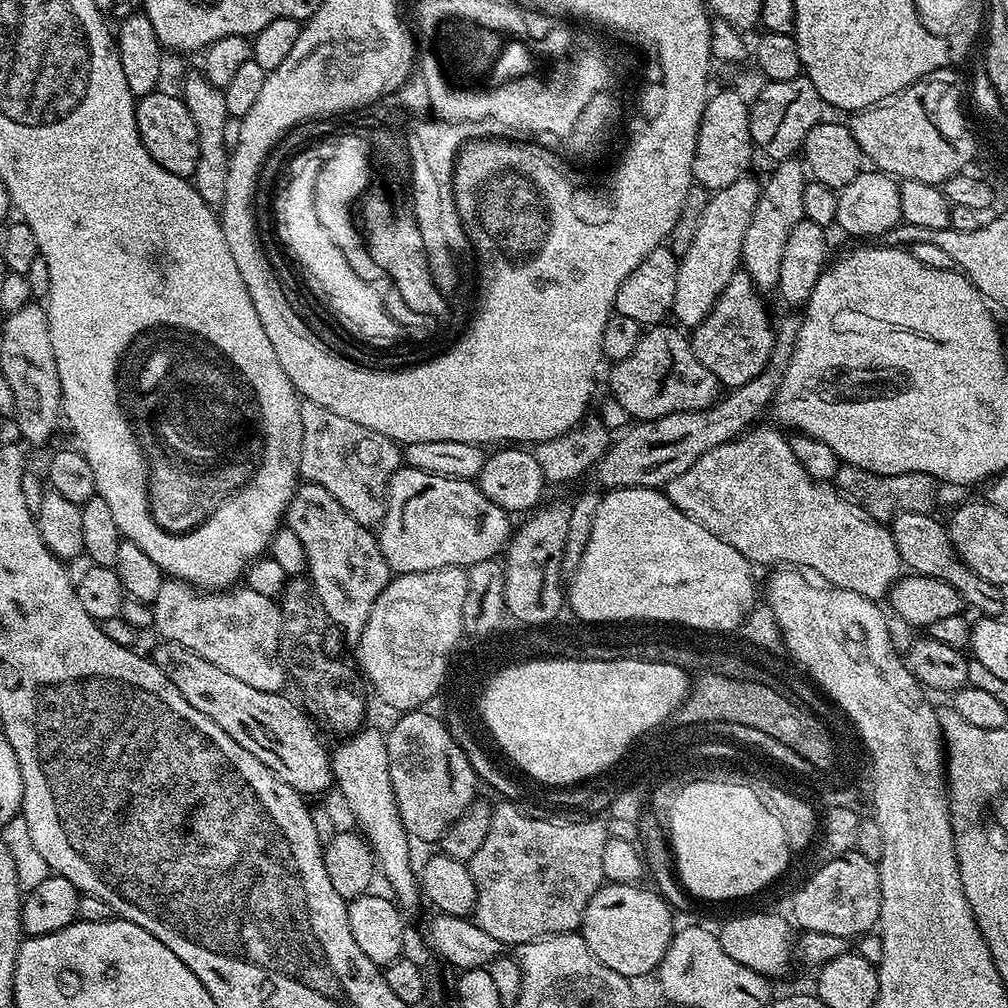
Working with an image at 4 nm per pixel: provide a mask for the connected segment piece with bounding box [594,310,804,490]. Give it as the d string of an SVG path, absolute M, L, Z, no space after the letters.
M799 311L789 312L792 313L782 317L775 325L770 358L758 378L750 378L750 382L731 389L728 397L725 395L717 399L712 407L703 408L701 412L666 414L662 418L633 423L633 428L621 440L613 439L606 454L596 461L594 473L601 484L599 487L604 490L663 489L671 480L678 478L678 474L686 474L686 470L690 470L690 466L694 466L694 462L698 462L706 450L714 450L745 435L759 421L756 419L760 414L773 403L778 386L782 386L782 378L786 378L786 366L790 366L790 358L794 358L804 318Z

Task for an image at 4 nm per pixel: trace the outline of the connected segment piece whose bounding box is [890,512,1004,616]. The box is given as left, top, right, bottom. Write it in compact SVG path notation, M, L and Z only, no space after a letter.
M931 513L900 514L891 521L890 527L895 548L899 552L901 563L913 573L922 576L932 576L954 586L963 597L965 605L974 608L979 615L1000 616L1003 613L1003 592L997 585L978 578L978 574L970 570L955 550L947 532L947 527L934 518Z

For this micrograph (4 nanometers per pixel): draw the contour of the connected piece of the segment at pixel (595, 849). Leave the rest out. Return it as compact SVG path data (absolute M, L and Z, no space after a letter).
M500 802L504 804L496 804L492 809L492 821L490 822L490 830L486 834L486 842L482 842L478 854L474 854L472 860L467 861L470 874L474 878L474 886L476 887L476 907L474 909L474 923L482 926L482 930L486 930L486 934L498 938L498 942L502 946L519 946L529 944L535 940L540 940L543 936L563 937L564 932L572 934L577 931L584 923L584 911L590 902L590 898L594 898L596 891L605 883L604 871L602 870L602 850L606 850L606 842L608 841L608 826L602 819L600 820L584 820L588 818L570 818L574 820L543 820L540 816L527 816L524 812L519 812L515 808L515 803Z

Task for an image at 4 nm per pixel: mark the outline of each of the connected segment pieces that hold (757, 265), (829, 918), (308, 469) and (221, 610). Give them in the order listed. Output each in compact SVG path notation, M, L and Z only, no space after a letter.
M799 159L781 160L775 165L776 168L768 176L768 181L763 181L758 198L758 206L754 206L754 218L750 218L750 226L746 230L746 238L742 238L742 261L743 271L756 284L757 289L775 289L778 282L778 273L782 267L782 253L786 250L786 242L790 238L790 230L798 226L798 222L804 219L802 210L802 190L807 186L809 177L806 175L806 168Z
M862 854L848 856L829 864L803 893L800 892L796 901L795 927L806 932L859 938L879 925L881 906L880 876L876 864L870 858L862 858Z
M304 400L300 406L300 414L302 416L302 458L300 459L300 475L306 481L309 480L309 485L315 486L317 489L325 488L330 490L330 494L334 494L334 498L338 498L338 502L342 502L342 506L354 519L359 522L363 528L372 528L379 525L384 518L384 505L388 494L388 484L392 480L392 475L402 467L402 448L395 440L386 438L382 434L378 434L378 430L366 430L366 426L358 426L358 422L350 422L350 418L338 418L338 414L326 410L322 406L318 406L314 402Z
M175 578L165 579L158 598L150 605L150 617L155 631L160 631L159 639L177 643L186 650L193 651L206 662L212 662L227 674L232 674L239 681L254 686L257 690L279 693L286 684L284 664L280 661L280 606L276 600L265 598L246 586L235 590L197 590Z

